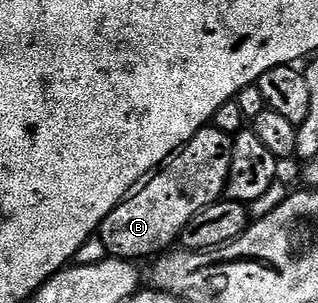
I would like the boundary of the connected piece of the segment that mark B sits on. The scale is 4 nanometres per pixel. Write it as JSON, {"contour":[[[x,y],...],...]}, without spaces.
{"contour":[[[200,129],[163,168],[153,172],[139,188],[120,201],[98,230],[108,257],[140,263],[143,257],[155,258],[171,250],[171,245],[181,240],[186,223],[225,196],[233,140],[233,134],[221,129]]]}

